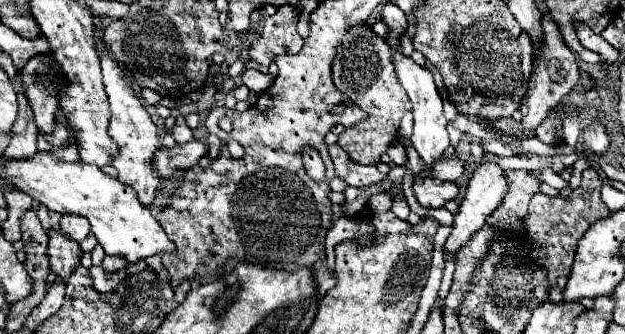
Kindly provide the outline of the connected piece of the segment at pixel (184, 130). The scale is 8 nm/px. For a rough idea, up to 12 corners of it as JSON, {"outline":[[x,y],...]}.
{"outline":[[184,116],[172,128],[178,144],[192,140],[192,130]]}

